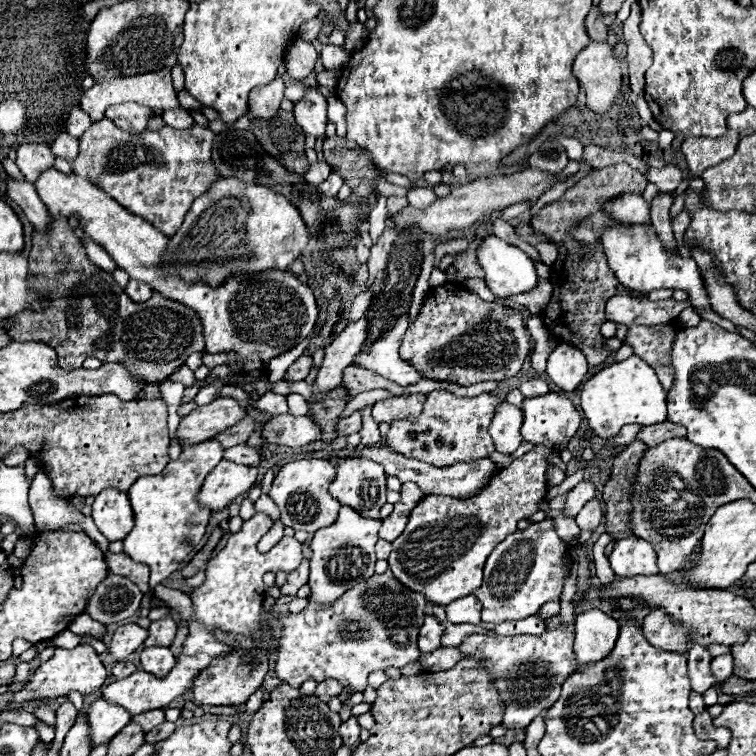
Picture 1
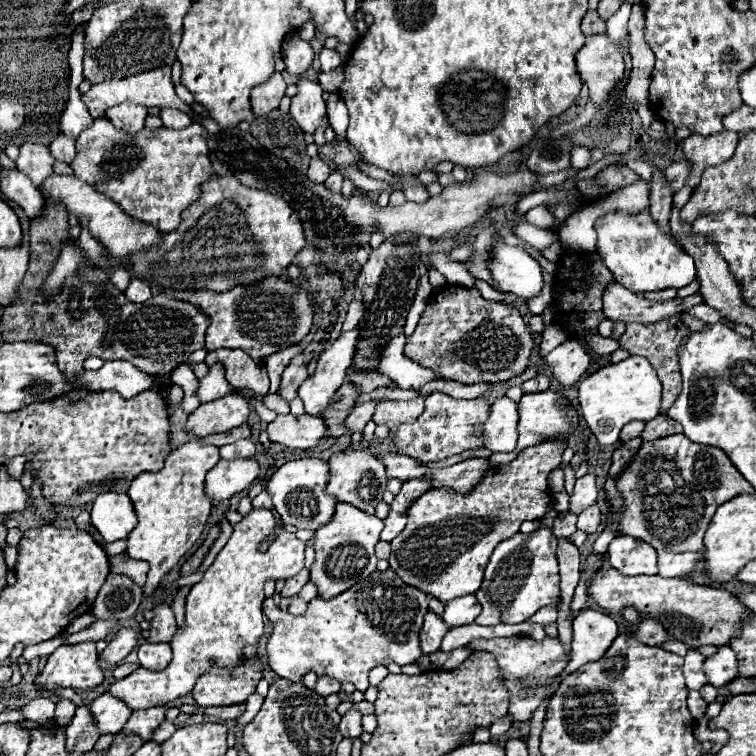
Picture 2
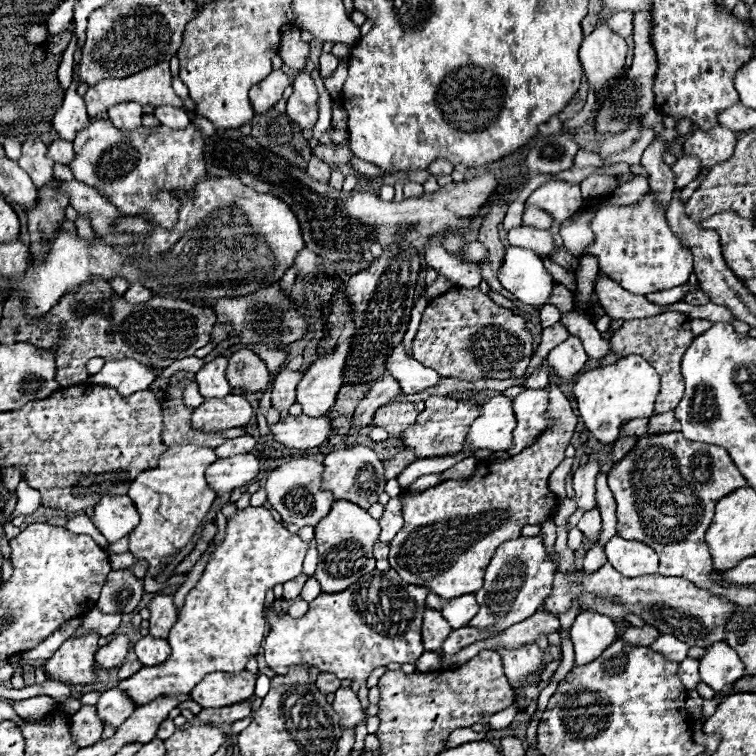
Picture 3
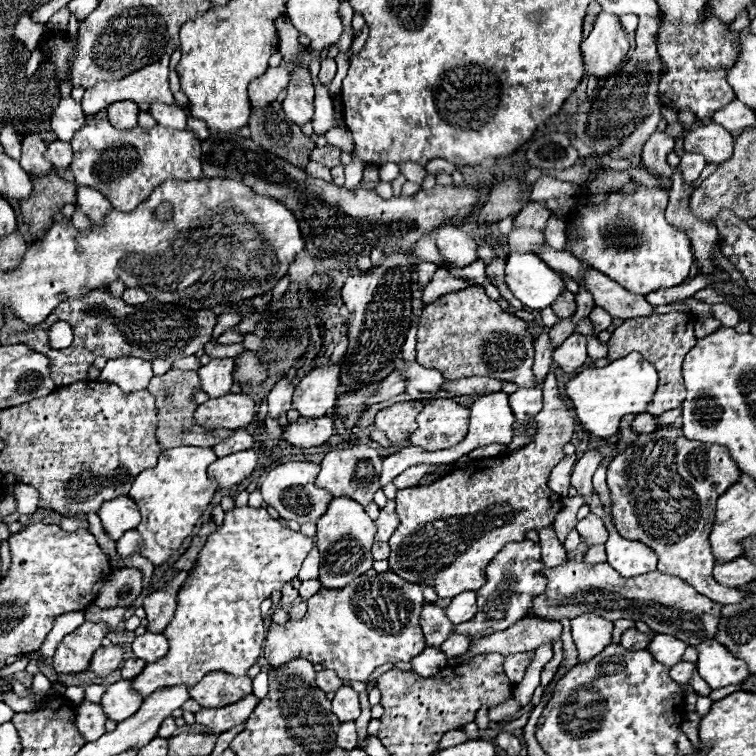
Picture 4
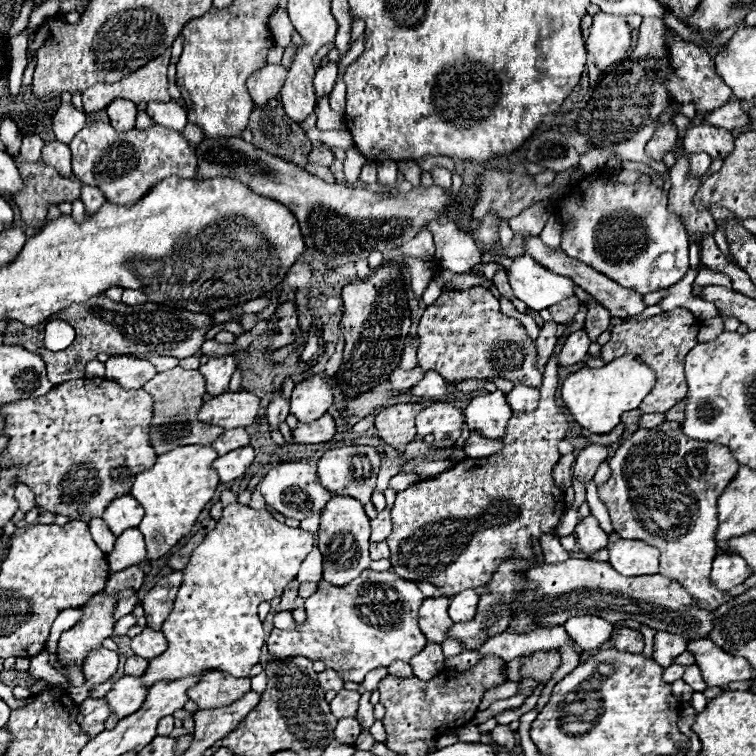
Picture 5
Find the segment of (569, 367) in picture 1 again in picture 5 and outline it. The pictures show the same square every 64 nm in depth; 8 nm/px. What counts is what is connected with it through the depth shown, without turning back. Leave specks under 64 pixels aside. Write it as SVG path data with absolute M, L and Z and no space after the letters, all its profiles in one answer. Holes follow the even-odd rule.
M584 330L572 332L572 334L566 338L562 350L558 352L558 364L564 366L564 368L578 364L580 360L586 358L588 346L590 346L590 338L586 336Z

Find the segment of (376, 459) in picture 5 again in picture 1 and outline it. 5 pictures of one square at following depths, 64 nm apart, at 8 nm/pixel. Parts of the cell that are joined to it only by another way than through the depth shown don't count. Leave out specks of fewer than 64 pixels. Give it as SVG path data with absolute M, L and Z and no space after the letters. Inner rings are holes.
M340 458L330 494L364 518L380 518L380 508L386 504L384 468L366 458Z

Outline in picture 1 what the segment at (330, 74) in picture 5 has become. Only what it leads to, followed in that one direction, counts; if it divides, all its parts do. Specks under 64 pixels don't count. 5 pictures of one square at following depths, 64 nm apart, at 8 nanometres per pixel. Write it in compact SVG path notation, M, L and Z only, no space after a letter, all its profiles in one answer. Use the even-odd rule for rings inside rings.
M326 44L322 48L322 54L320 54L326 70L338 70L338 68L342 68L350 60L350 56L352 54L348 50L344 50L344 46L334 46L334 44Z

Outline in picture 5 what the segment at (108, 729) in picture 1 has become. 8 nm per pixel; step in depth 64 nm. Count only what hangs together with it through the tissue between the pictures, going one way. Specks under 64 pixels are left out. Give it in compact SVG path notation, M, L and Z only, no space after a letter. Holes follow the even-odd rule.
M122 676L118 682L114 682L110 692L106 694L106 704L114 716L126 718L142 706L142 702L146 700L146 694L148 690L142 686L140 678Z

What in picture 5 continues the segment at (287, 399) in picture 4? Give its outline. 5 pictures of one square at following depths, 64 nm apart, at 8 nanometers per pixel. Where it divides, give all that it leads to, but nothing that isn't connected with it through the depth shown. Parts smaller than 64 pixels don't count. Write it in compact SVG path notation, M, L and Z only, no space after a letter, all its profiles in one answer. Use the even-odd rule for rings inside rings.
M280 390L280 392L274 392L274 396L272 396L270 404L268 404L268 412L266 412L268 422L270 422L274 428L278 428L278 424L280 424L282 420L286 420L288 414L290 414L290 402L284 398L282 390Z

